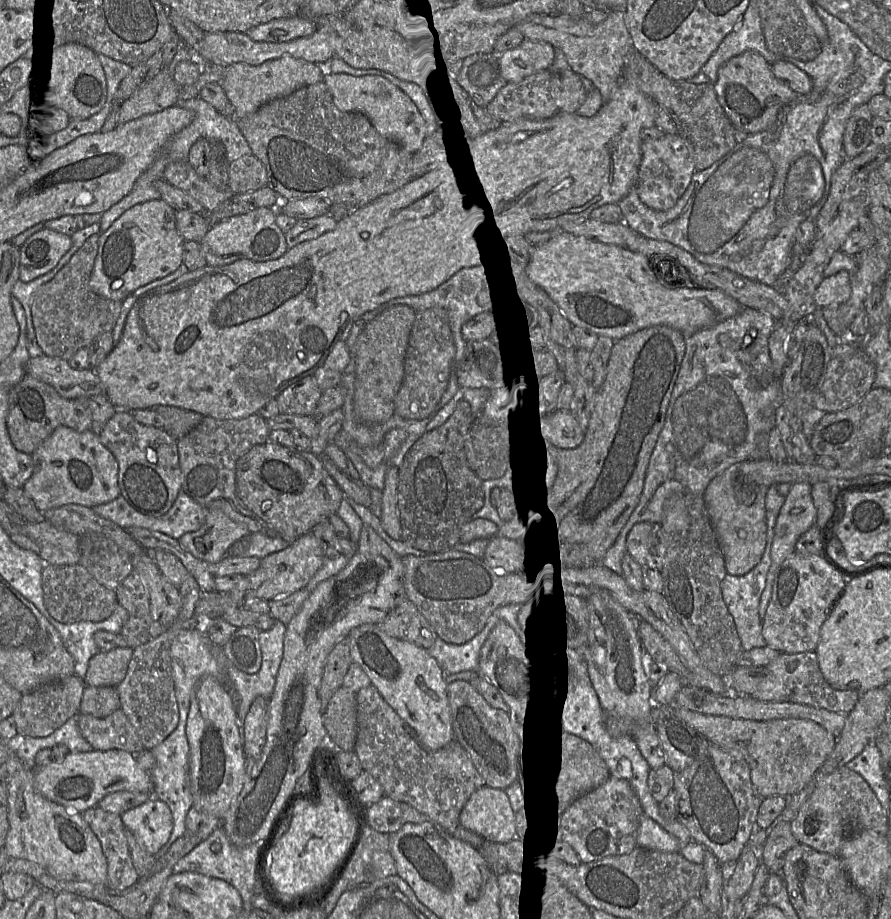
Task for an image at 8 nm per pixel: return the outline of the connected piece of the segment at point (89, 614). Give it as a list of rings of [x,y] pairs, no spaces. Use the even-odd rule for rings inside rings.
[[[80,564],[44,566],[42,589],[44,604],[50,616],[62,624],[102,622],[109,618],[119,605],[116,590],[99,584]]]

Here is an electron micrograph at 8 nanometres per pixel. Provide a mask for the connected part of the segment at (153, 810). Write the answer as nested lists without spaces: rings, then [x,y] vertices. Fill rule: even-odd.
[[[154,797],[125,811],[120,818],[126,829],[131,831],[143,848],[153,856],[168,842],[173,830],[170,808]]]

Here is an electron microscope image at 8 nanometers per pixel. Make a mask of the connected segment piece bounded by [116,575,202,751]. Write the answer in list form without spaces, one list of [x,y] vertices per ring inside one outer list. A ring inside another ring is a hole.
[[[192,575],[179,587],[182,608],[177,620],[164,633],[133,649],[124,680],[116,686],[120,699],[120,709],[135,728],[145,750],[152,750],[163,742],[177,727],[179,709],[172,676],[170,648],[173,640],[182,629],[195,629],[197,618],[195,606],[202,594]]]

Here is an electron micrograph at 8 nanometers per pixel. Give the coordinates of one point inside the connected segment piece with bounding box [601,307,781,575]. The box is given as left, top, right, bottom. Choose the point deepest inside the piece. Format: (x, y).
(726, 392)

